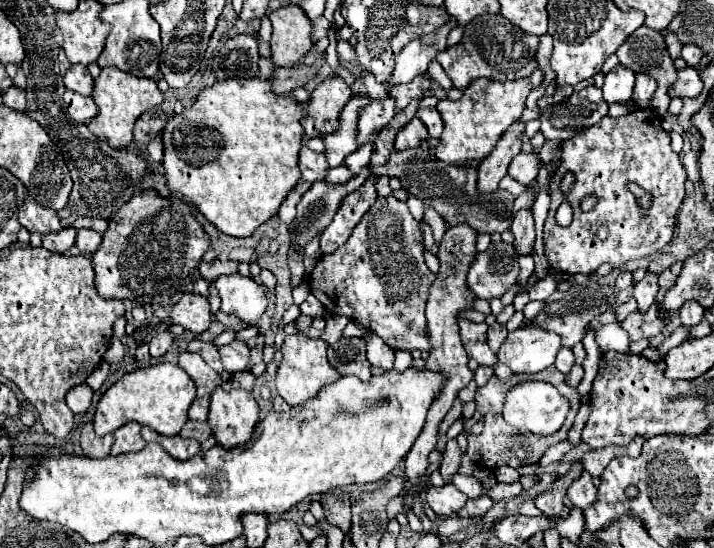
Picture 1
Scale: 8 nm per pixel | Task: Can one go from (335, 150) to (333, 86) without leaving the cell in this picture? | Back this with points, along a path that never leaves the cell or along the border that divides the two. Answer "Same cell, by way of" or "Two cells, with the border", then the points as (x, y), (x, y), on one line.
Two cells, with the border (321, 136), (326, 133), (333, 133), (333, 130), (337, 129), (341, 110), (354, 95)

